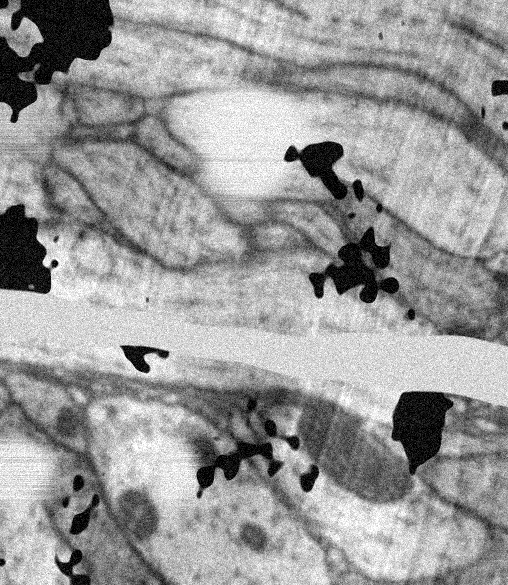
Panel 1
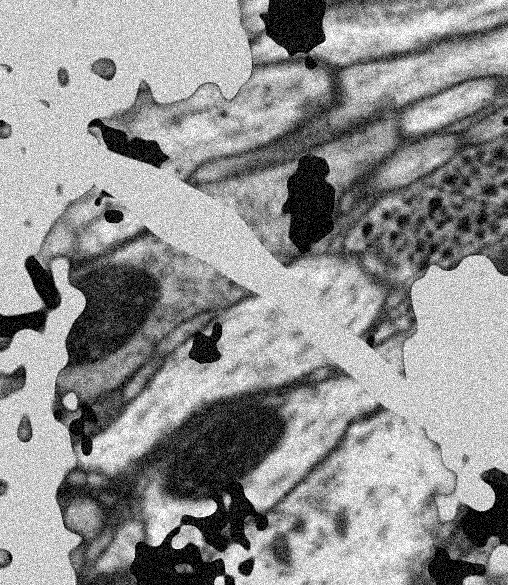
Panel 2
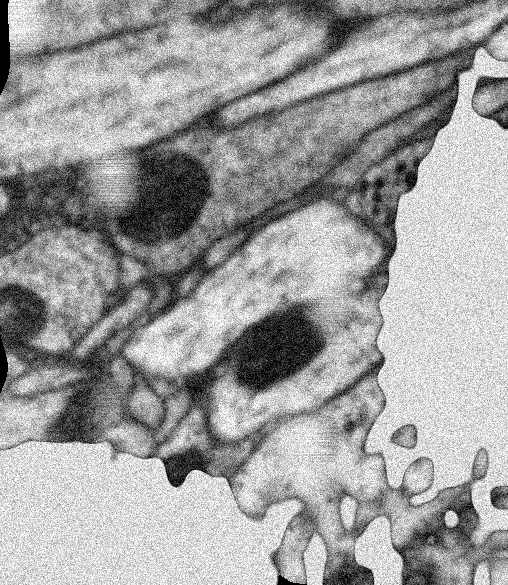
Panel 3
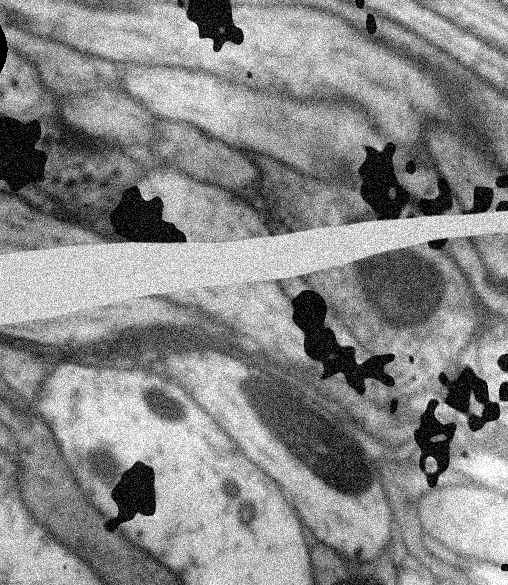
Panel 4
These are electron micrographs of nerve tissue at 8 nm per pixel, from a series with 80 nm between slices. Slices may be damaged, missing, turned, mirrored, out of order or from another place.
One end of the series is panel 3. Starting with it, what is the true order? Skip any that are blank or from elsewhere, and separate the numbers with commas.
3, 2, 4, 1

